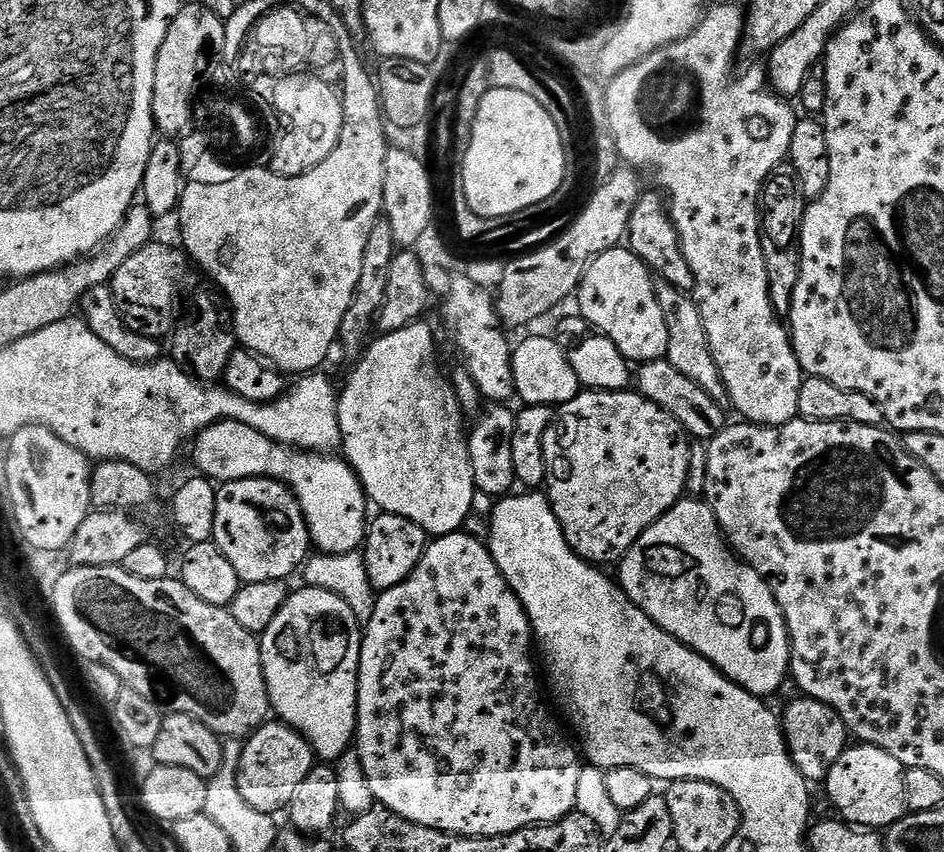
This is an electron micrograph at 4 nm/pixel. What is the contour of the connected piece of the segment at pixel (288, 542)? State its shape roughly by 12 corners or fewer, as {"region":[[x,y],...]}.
{"region":[[279,480],[216,489],[211,543],[244,584],[287,581],[307,531]]}

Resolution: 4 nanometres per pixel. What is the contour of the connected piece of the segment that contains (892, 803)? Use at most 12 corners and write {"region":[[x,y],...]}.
{"region":[[863,742],[822,787],[839,819],[887,830],[906,814],[904,767]]}

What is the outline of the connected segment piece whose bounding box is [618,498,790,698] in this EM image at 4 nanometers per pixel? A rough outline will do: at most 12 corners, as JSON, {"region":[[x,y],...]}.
{"region":[[700,498],[618,564],[661,630],[768,698],[790,672],[768,584]]}

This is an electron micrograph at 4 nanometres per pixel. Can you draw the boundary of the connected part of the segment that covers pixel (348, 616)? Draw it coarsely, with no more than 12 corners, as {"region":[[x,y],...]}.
{"region":[[289,591],[259,637],[268,702],[321,761],[353,747],[362,628]]}

